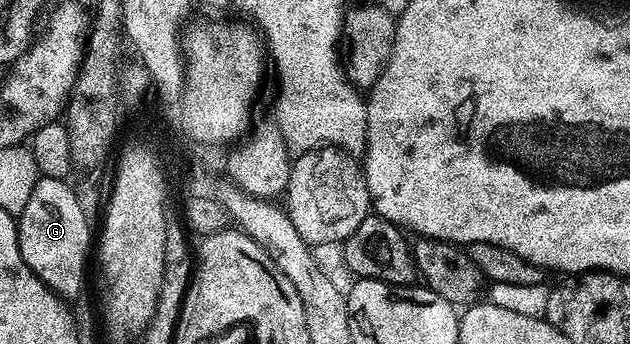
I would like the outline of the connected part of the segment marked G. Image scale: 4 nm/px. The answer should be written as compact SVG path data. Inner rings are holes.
M40 177L23 211L17 215L19 247L25 264L44 284L64 300L70 300L81 290L85 280L87 254L93 244L93 234L85 210L64 179Z

